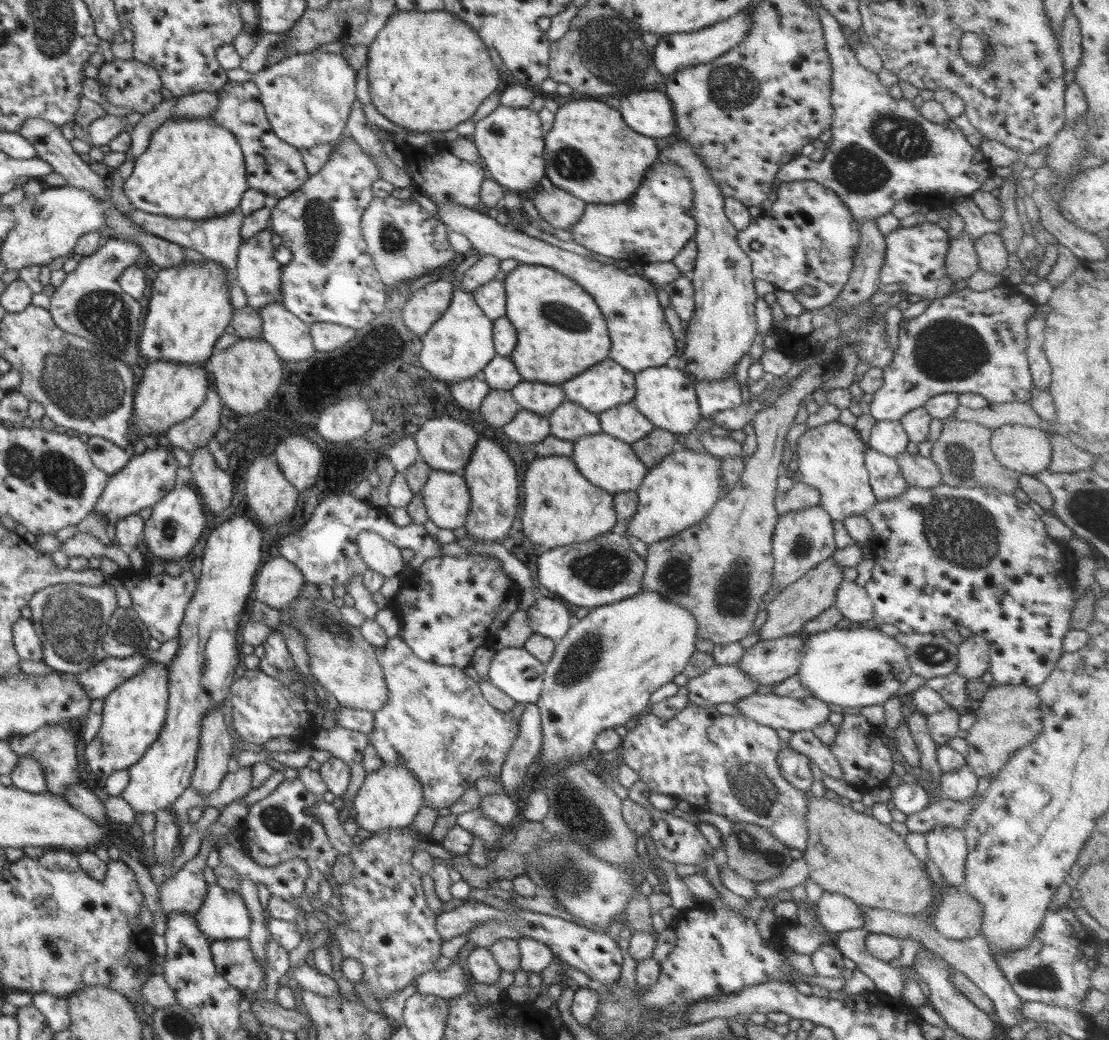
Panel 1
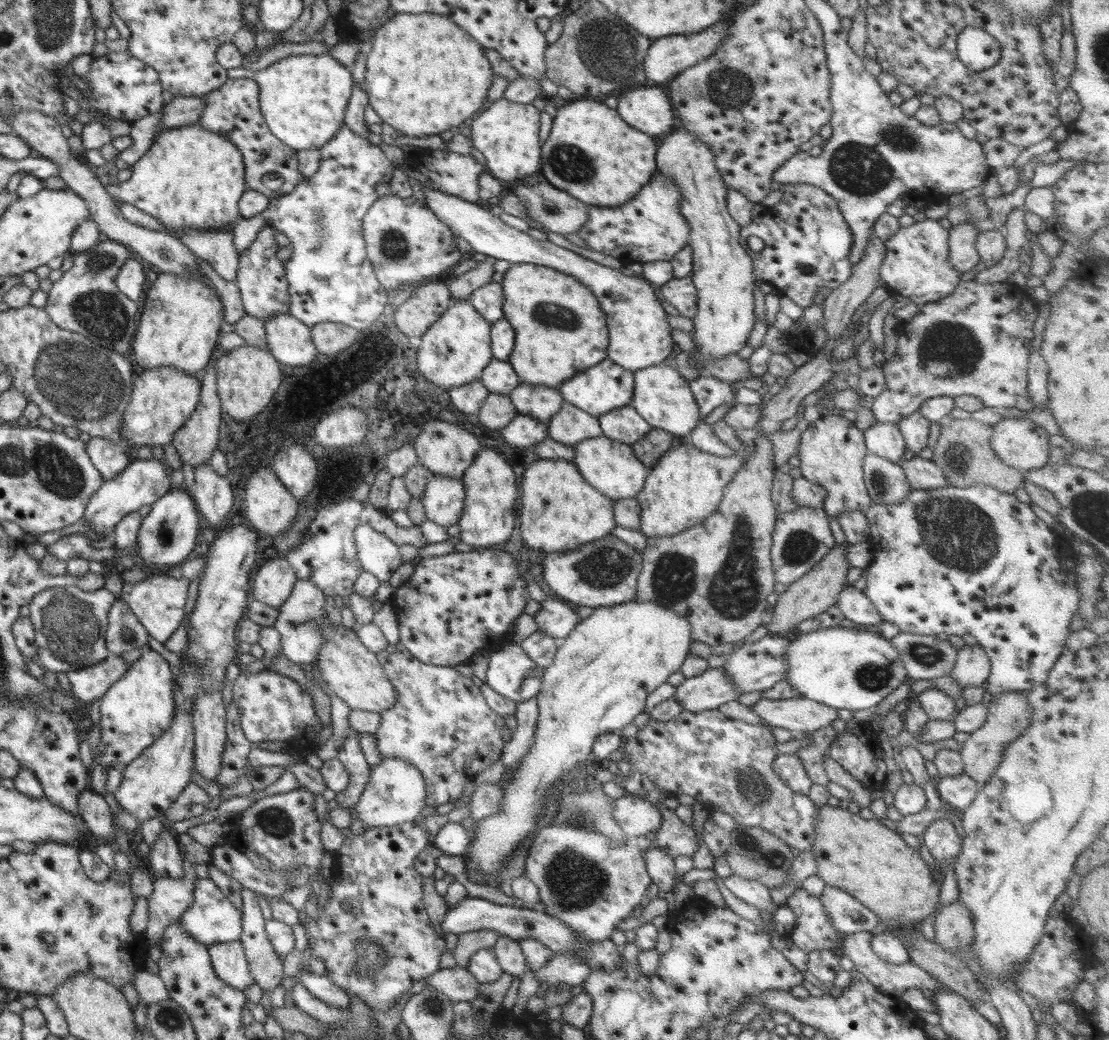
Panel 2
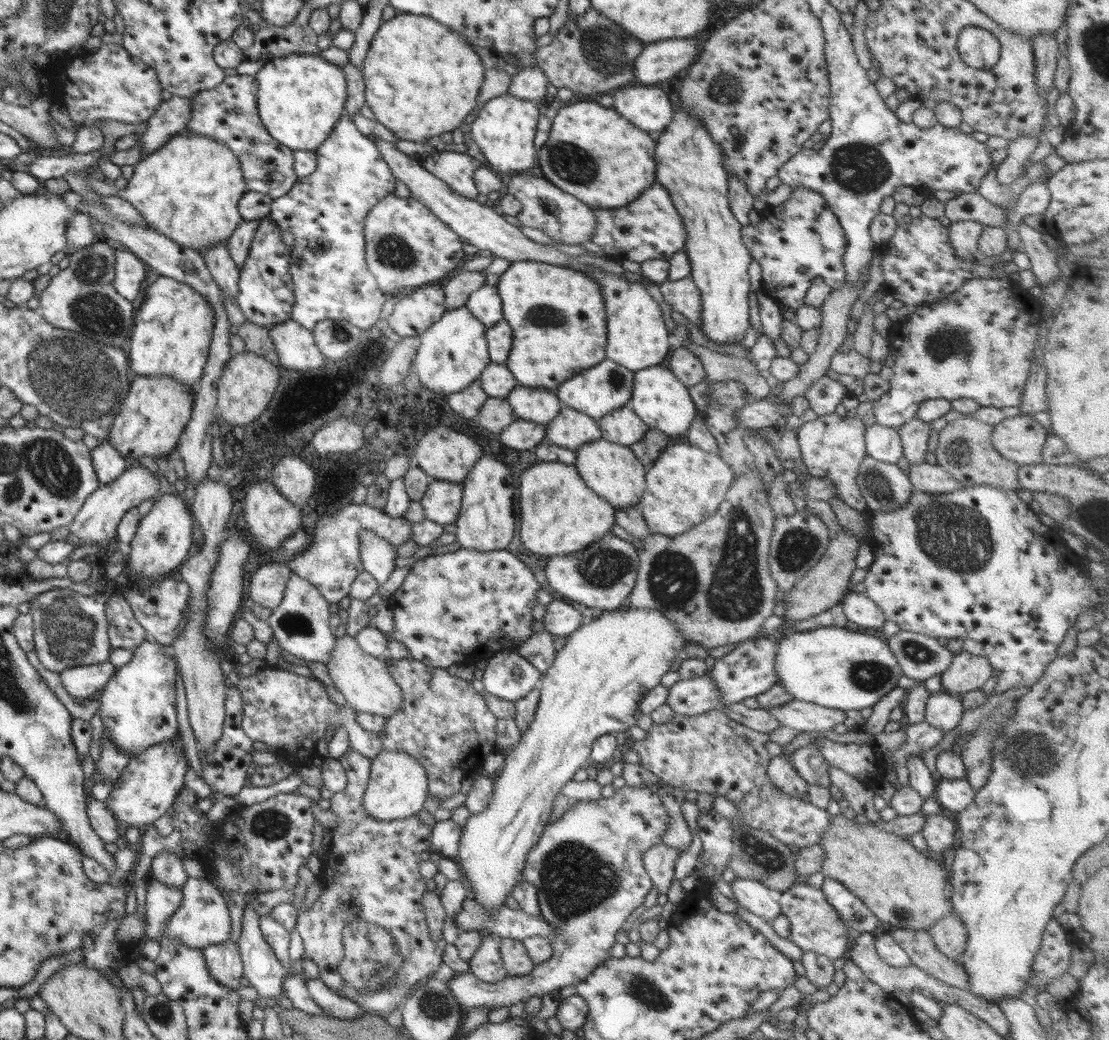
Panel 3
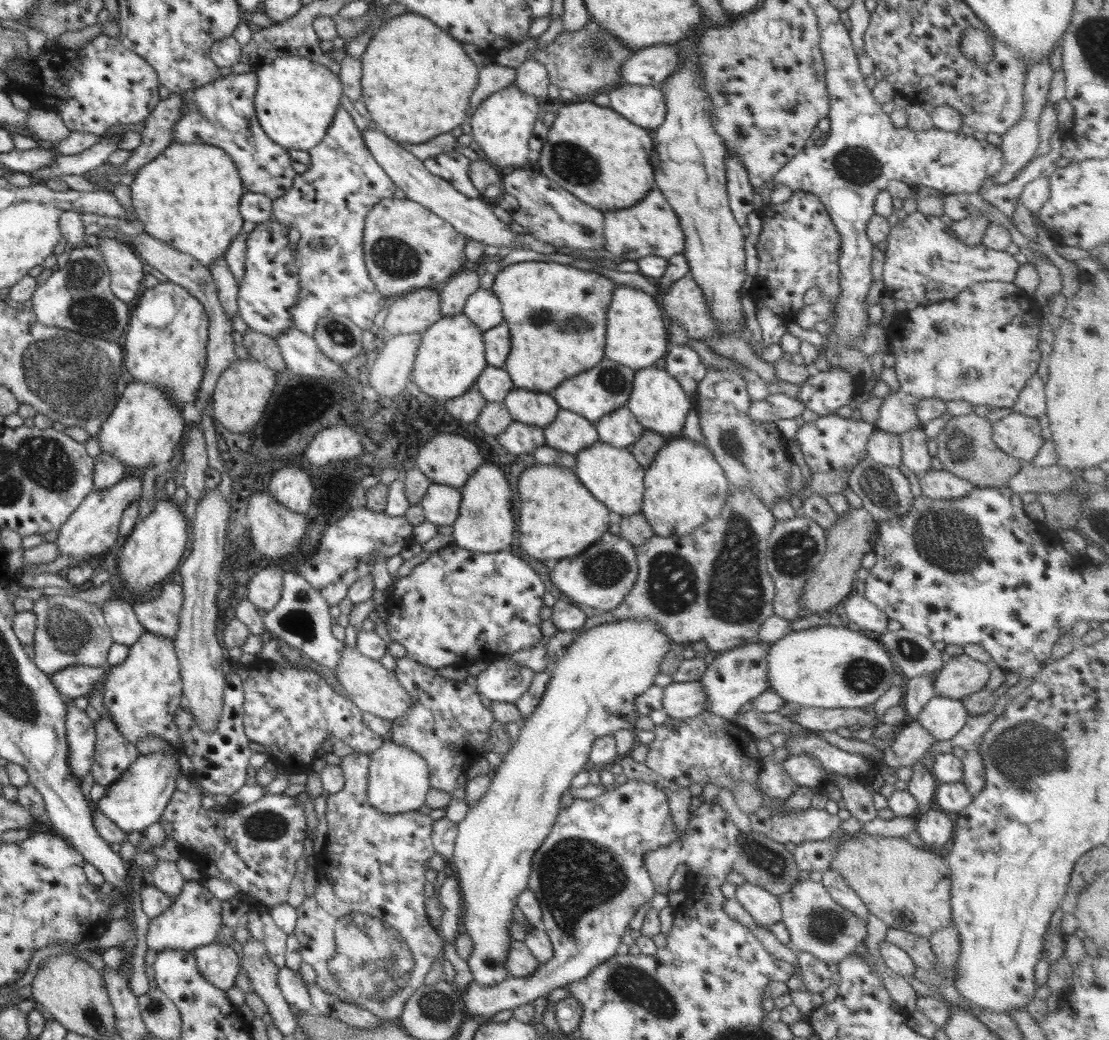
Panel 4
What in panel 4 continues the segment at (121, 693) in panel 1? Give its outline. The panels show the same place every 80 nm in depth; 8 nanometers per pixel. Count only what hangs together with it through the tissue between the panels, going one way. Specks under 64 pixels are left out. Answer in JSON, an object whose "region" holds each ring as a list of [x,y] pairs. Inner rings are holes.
{"region":[[[145,631],[143,635],[129,647],[128,657],[119,666],[110,666],[104,682],[103,706],[116,723],[119,731],[128,743],[139,744],[147,736],[153,734],[163,738],[179,755],[178,761],[182,774],[200,790],[202,796],[210,795],[195,777],[194,765],[186,754],[186,748],[179,739],[175,725],[175,713],[185,702],[180,675],[180,666],[174,638],[159,636]]]}

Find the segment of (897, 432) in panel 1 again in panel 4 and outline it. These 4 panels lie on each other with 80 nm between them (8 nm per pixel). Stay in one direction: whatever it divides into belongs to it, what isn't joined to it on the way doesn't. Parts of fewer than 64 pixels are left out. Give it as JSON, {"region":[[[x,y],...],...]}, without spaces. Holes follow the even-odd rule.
{"region":[[[875,428],[867,442],[867,454],[876,463],[898,467],[901,463],[901,440],[897,434]]]}

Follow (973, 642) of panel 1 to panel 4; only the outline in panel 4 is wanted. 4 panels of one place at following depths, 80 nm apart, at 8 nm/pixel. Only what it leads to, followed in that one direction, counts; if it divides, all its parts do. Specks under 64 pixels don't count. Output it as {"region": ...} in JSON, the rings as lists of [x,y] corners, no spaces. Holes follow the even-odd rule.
{"region":[[[966,654],[950,657],[944,661],[944,667],[933,682],[936,694],[960,700],[986,687],[989,670],[982,662]]]}

